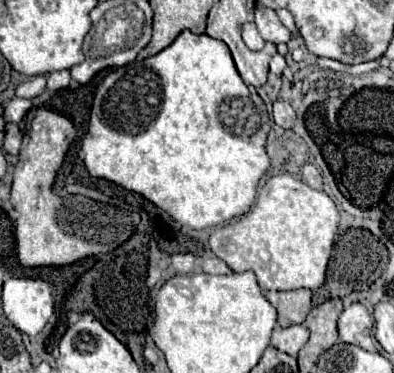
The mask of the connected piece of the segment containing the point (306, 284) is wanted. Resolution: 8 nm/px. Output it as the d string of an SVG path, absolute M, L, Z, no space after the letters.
M278 174L266 180L266 184L258 192L258 198L248 214L244 214L242 218L222 228L216 228L210 234L210 250L220 260L224 260L232 272L252 270L262 290L308 288L316 292L324 284L324 278L326 278L326 266L332 254L338 220L340 220L340 214L326 192L314 190L290 174Z

